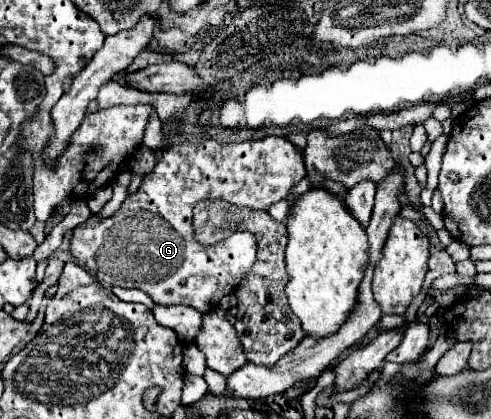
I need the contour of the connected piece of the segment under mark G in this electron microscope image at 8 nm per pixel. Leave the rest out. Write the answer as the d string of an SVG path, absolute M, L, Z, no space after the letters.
M266 136L262 140L244 140L232 144L218 144L214 138L198 142L172 144L164 150L156 168L144 176L136 194L126 196L120 210L102 222L90 220L78 226L72 236L72 256L78 264L96 274L98 282L112 288L140 288L156 304L188 304L202 312L218 306L220 298L242 282L246 272L256 262L256 238L250 232L234 232L214 246L202 246L192 236L192 208L204 198L222 198L236 206L270 208L274 202L288 196L290 188L306 174L300 150L282 136Z

